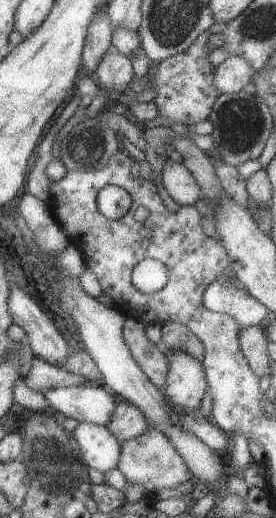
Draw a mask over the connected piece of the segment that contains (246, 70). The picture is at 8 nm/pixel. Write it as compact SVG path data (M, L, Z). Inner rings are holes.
M229 55L214 68L212 84L220 94L241 91L255 74L247 59L239 55Z

